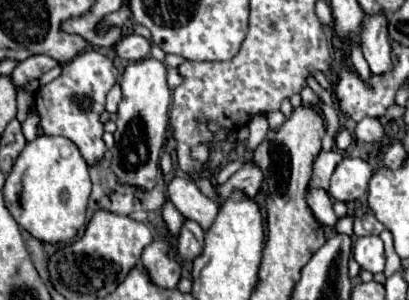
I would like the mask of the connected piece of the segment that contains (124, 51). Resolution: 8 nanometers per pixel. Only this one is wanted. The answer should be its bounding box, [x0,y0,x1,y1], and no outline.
[116,34,150,62]

